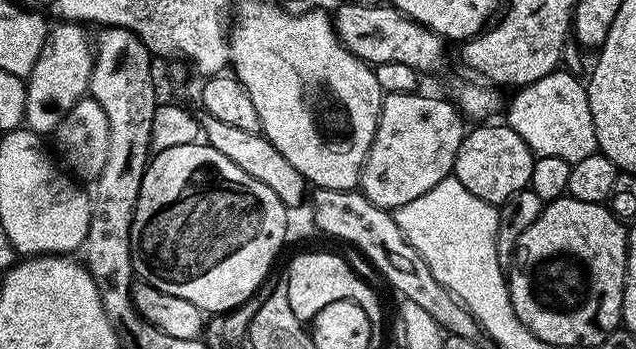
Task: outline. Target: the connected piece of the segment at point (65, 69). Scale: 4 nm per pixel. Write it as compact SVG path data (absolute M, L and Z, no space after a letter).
M57 22L50 27L45 36L43 50L39 50L39 59L35 62L35 70L26 79L27 110L24 127L45 138L56 133L62 118L88 93L89 79L93 73L93 57L95 55L91 36L80 24Z

